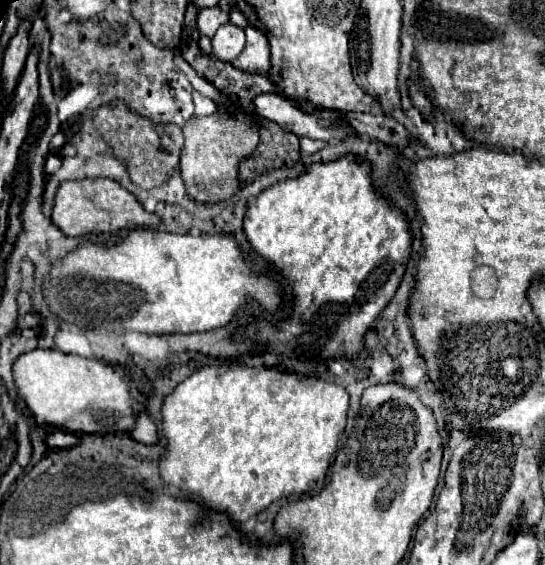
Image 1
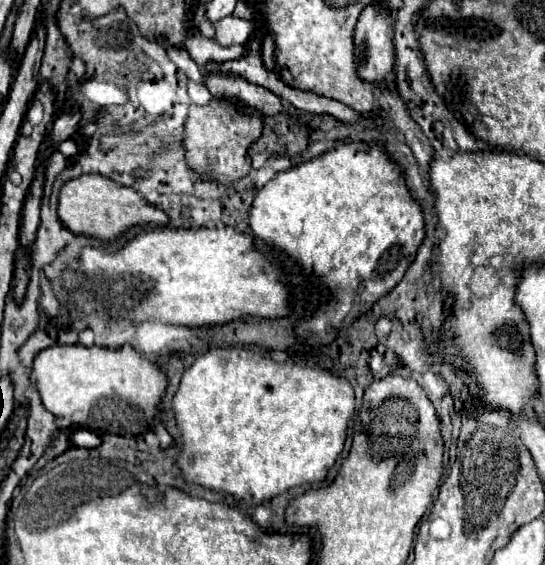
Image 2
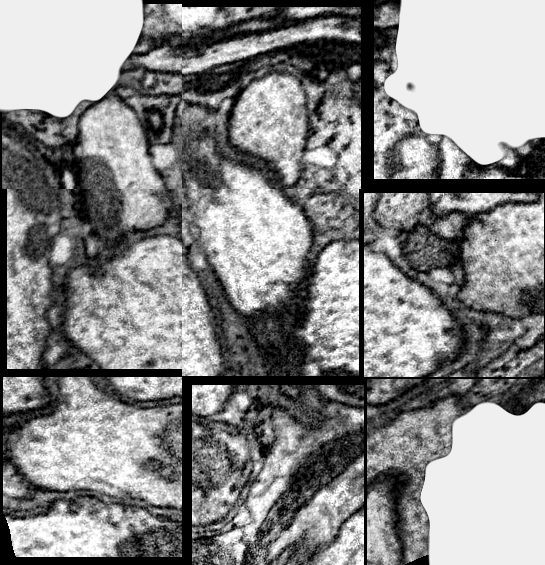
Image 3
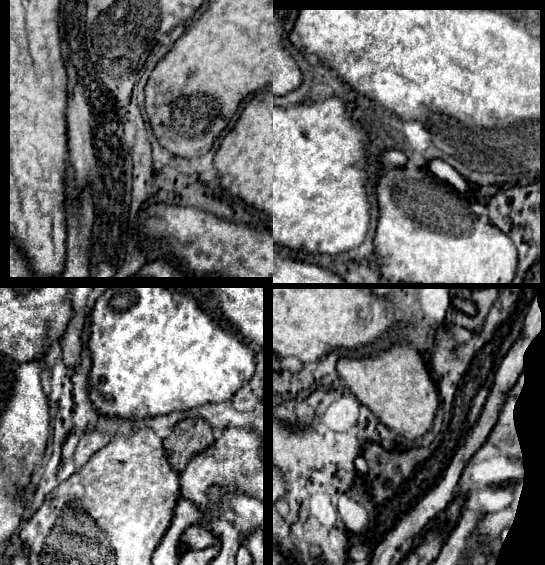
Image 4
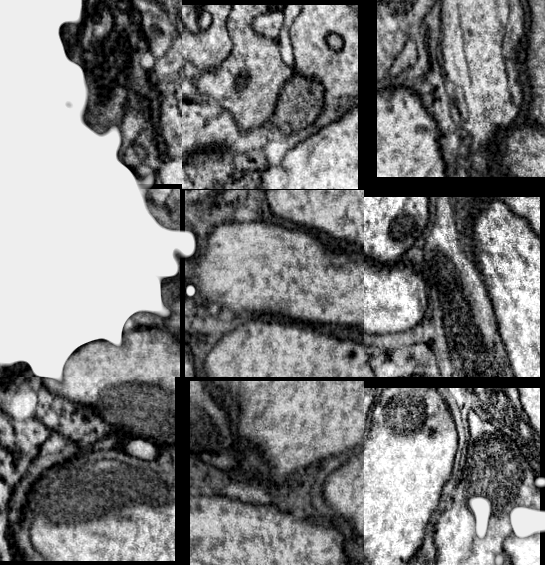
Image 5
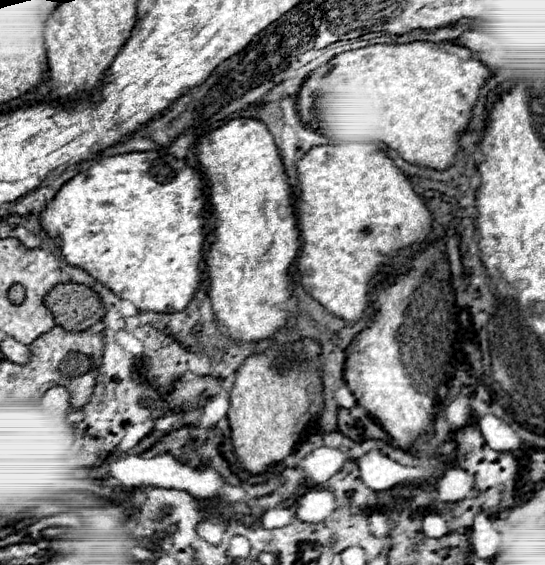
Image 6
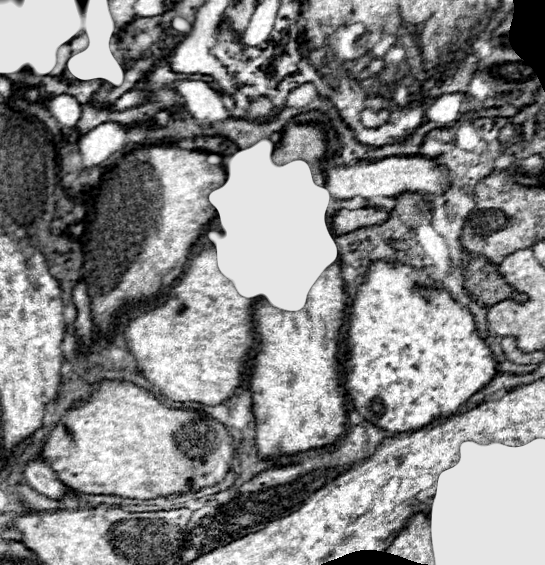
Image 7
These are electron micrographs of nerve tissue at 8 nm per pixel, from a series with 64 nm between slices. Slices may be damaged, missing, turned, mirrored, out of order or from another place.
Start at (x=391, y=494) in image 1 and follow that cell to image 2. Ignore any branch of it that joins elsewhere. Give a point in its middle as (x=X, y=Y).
(x=368, y=518)

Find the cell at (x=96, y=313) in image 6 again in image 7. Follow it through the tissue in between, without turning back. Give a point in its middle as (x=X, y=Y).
(x=484, y=281)

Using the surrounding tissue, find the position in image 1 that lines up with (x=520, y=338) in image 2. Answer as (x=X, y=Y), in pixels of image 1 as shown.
(x=529, y=337)

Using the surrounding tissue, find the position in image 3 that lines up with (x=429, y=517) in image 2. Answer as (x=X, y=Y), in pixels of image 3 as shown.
(x=107, y=501)

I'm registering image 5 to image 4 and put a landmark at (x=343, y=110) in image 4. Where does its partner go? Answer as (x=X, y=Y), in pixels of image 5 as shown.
(x=262, y=482)

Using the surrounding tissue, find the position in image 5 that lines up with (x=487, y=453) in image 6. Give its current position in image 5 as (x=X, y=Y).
(x=44, y=431)

